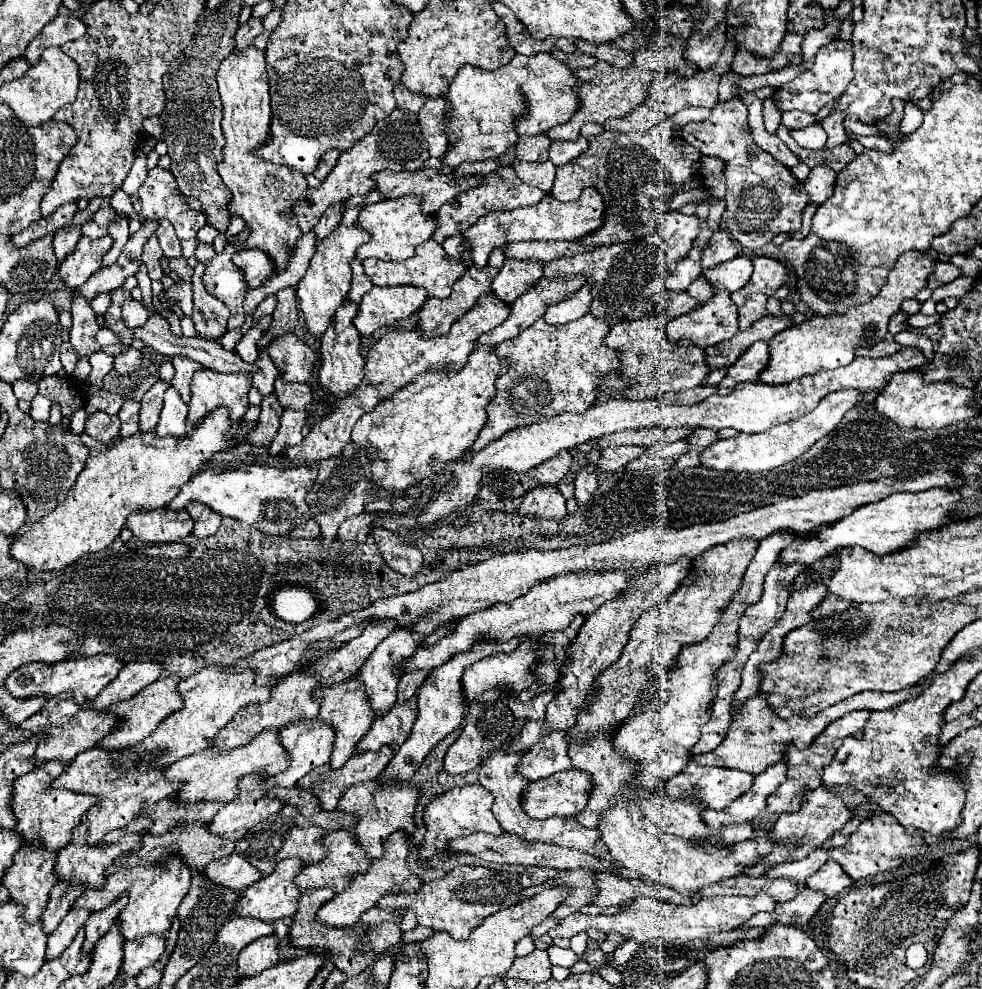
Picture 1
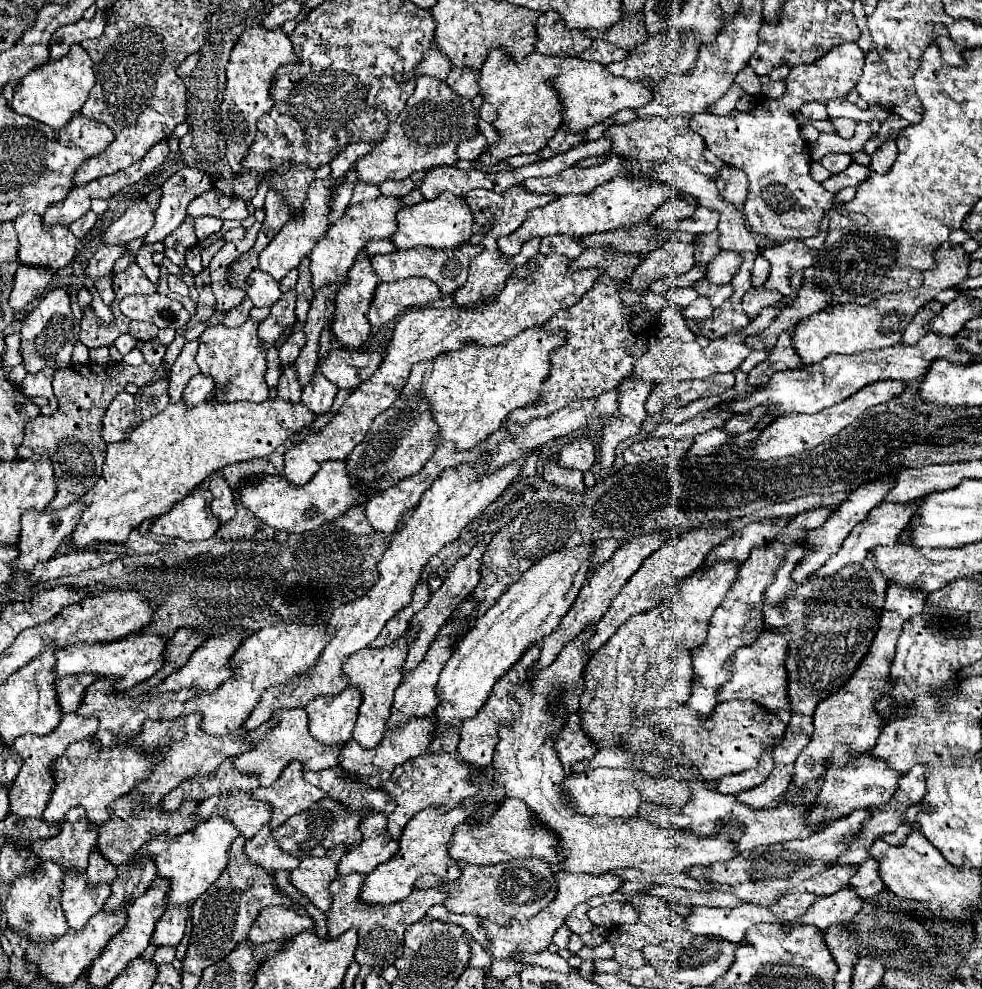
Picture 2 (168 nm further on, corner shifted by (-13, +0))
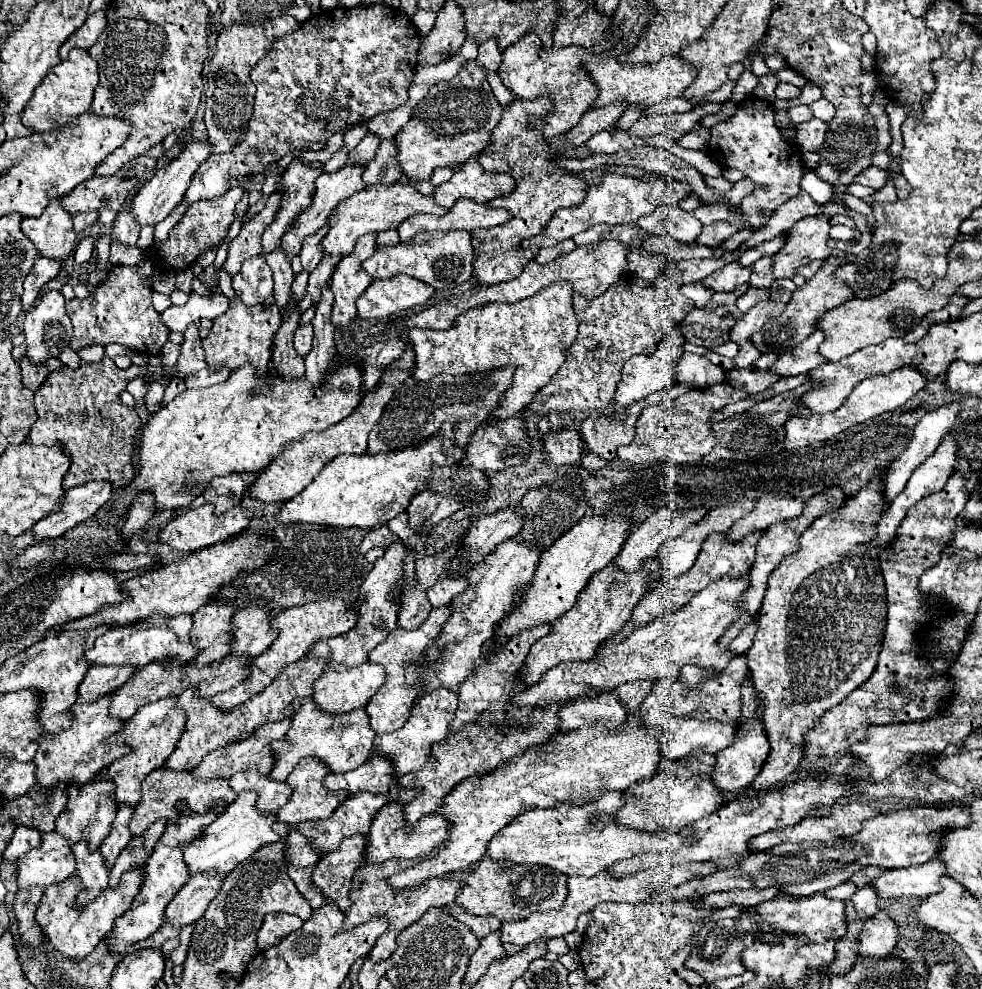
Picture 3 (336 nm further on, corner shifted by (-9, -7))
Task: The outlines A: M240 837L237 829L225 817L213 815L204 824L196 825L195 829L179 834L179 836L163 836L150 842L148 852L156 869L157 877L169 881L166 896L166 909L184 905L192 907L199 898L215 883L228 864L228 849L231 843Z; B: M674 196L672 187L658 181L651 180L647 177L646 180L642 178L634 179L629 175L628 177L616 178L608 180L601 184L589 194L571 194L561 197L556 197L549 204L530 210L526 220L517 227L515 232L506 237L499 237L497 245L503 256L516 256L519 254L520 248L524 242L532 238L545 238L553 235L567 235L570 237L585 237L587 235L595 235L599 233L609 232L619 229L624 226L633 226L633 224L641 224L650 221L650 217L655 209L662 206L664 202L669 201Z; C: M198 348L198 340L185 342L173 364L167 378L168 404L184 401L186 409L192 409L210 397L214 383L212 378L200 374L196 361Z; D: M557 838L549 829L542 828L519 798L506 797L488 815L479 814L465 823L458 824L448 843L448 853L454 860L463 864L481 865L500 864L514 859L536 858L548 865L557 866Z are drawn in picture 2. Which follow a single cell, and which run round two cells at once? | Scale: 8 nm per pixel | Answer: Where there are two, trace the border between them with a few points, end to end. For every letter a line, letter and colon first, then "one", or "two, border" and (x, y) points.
A: one
B: one
C: two, border (199, 373), (193, 375), (182, 389), (182, 400)
D: one

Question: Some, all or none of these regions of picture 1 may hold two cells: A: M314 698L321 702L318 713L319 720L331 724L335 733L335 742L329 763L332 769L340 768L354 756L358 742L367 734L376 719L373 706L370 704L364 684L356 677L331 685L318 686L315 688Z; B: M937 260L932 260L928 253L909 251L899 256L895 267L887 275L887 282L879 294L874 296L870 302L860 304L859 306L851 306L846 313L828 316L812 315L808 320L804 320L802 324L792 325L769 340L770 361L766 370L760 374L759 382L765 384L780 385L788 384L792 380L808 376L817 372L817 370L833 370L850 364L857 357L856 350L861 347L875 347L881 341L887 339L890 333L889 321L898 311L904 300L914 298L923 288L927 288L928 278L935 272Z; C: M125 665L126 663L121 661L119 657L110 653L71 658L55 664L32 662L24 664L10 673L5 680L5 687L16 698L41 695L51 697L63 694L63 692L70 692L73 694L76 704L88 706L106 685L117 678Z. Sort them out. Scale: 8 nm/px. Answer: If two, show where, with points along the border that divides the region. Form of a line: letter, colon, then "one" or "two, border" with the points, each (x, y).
A: one
B: one
C: one

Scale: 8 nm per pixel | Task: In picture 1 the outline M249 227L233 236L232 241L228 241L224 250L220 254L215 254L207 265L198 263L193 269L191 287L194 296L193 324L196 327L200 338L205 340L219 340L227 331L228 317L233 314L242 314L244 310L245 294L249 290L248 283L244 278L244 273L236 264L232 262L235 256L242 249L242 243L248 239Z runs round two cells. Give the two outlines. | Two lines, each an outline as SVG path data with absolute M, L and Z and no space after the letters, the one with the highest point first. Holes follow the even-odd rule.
M244 227L244 230L239 232L237 236L233 236L233 240L225 244L226 246L220 254L215 254L215 256L209 259L206 265L206 271L204 271L204 275L202 276L202 281L208 293L221 300L223 304L227 304L231 310L231 315L245 312L243 305L245 294L249 290L248 283L244 278L244 273L232 262L232 256L235 256L235 254L241 251L242 243L248 239L248 235L249 227Z
M198 263L193 269L191 287L194 296L193 324L200 338L205 340L219 340L227 331L228 317L231 310L227 304L208 293L202 276L206 271L204 263Z

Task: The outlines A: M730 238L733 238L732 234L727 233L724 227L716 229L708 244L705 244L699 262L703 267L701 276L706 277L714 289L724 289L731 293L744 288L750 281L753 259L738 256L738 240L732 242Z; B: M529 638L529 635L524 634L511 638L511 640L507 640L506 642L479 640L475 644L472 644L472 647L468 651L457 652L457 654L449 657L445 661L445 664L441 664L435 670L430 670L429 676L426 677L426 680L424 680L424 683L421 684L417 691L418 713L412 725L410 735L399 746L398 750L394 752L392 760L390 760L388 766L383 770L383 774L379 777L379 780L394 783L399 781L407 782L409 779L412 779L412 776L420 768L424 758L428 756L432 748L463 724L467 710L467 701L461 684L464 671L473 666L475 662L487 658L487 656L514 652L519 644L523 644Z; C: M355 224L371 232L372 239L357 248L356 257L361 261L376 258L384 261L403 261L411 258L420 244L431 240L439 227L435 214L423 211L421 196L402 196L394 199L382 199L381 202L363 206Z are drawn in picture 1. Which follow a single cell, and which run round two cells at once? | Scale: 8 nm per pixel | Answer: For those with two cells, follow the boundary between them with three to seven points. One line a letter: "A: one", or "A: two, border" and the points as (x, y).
A: two, border (738, 256), (720, 263), (703, 269)
B: one
C: one

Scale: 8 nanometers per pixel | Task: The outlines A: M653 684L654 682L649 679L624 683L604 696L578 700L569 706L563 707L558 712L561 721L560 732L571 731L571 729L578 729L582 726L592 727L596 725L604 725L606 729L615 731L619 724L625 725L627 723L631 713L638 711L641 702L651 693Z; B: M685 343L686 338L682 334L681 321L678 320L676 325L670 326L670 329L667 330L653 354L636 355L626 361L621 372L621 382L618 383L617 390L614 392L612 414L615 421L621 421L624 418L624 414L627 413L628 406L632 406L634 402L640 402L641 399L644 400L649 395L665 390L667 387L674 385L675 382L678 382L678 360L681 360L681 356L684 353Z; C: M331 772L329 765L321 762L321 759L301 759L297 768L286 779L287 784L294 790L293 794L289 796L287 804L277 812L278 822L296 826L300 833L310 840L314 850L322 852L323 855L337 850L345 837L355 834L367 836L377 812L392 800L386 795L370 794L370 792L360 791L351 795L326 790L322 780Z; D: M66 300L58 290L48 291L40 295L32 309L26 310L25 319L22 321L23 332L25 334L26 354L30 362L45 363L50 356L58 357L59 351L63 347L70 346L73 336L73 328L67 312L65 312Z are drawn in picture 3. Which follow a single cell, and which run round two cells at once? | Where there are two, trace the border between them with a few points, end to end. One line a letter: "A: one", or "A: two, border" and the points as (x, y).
A: two, border (611, 693), (617, 697), (629, 714)
B: one
C: two, border (348, 794), (344, 801), (328, 816), (304, 820), (297, 827)
D: one

